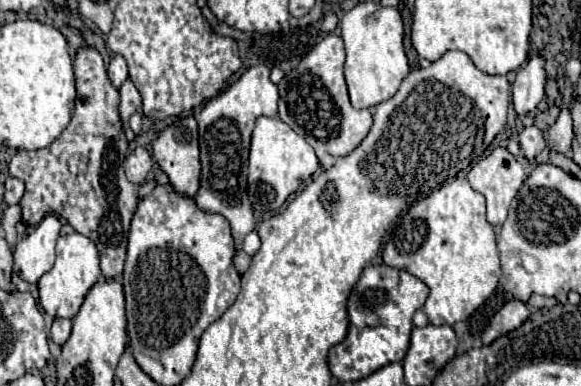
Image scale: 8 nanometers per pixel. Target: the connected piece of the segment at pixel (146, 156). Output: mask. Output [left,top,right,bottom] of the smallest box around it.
[124,147,152,183]

